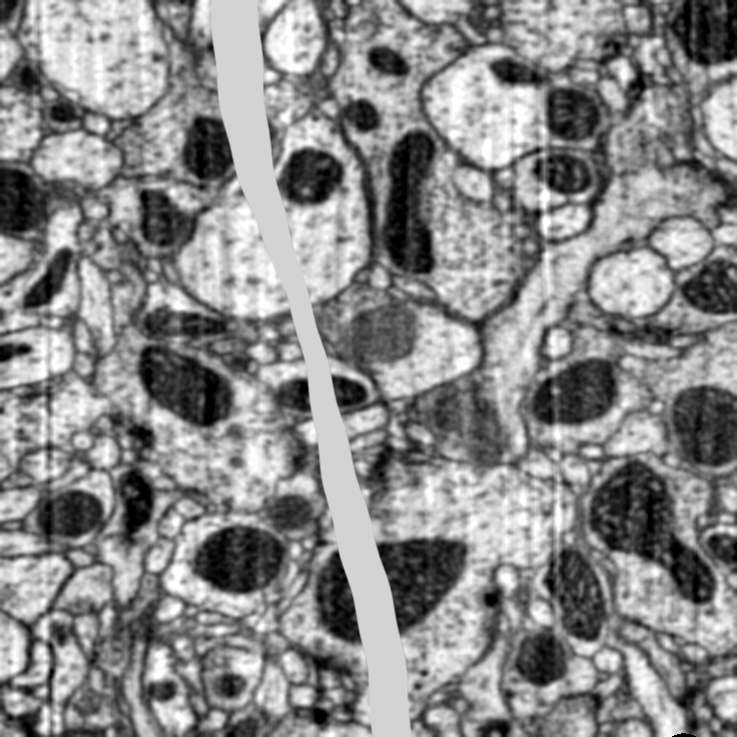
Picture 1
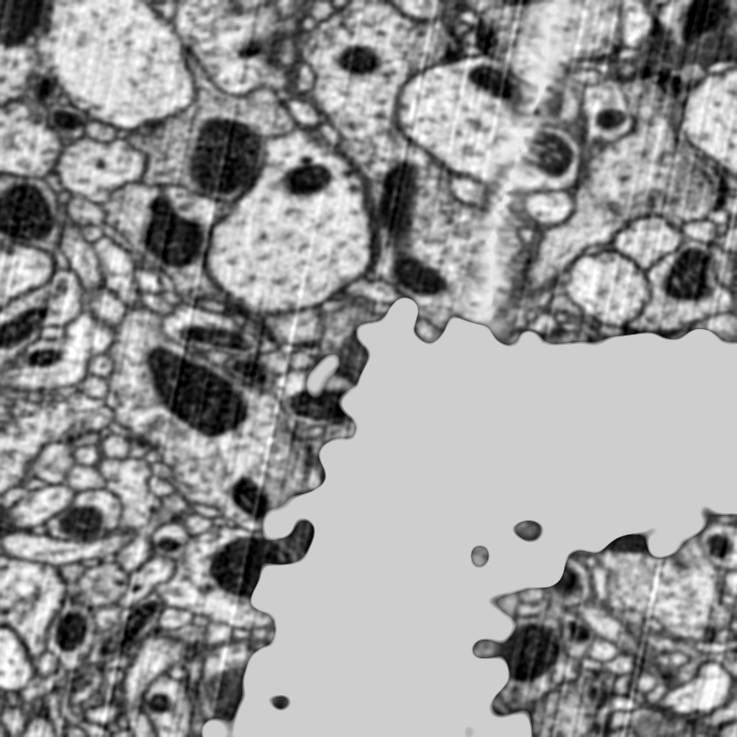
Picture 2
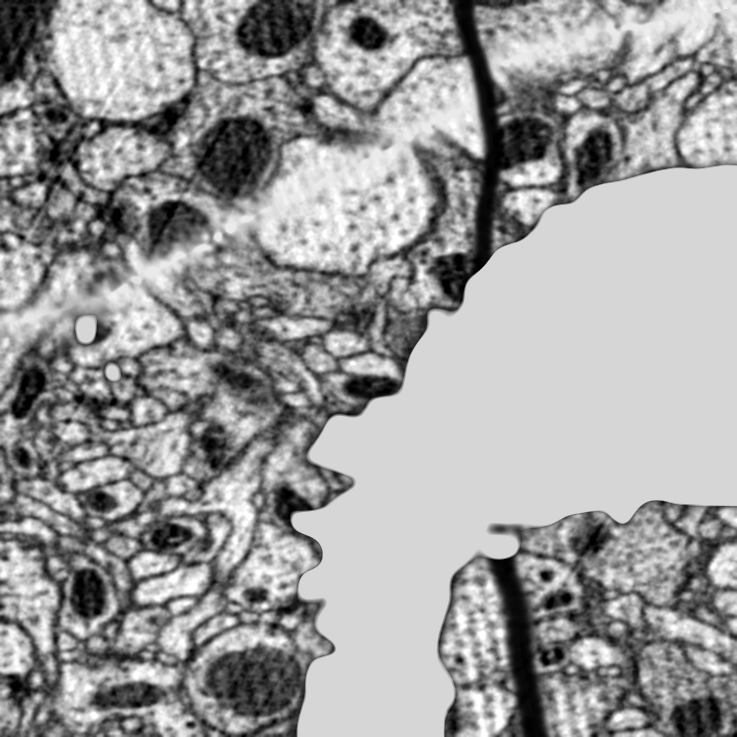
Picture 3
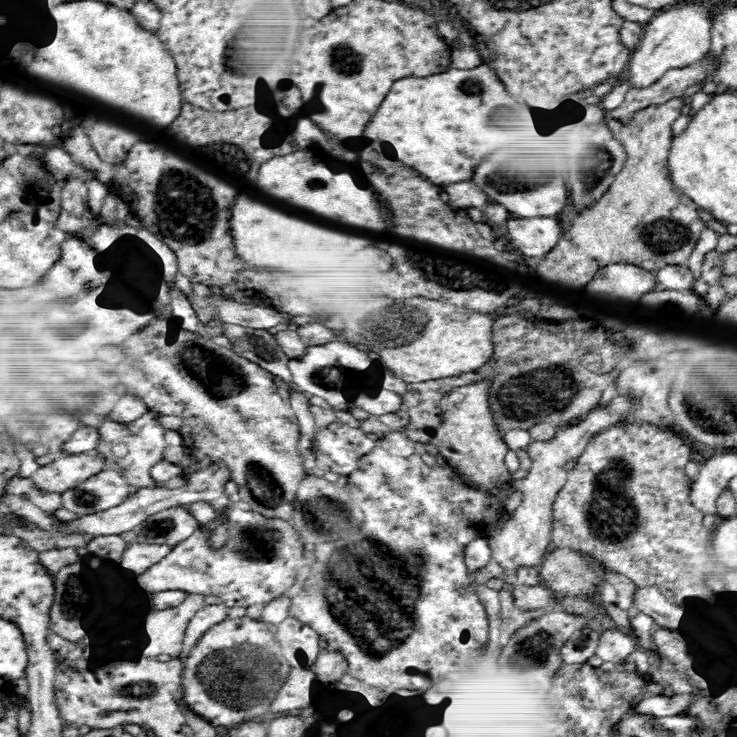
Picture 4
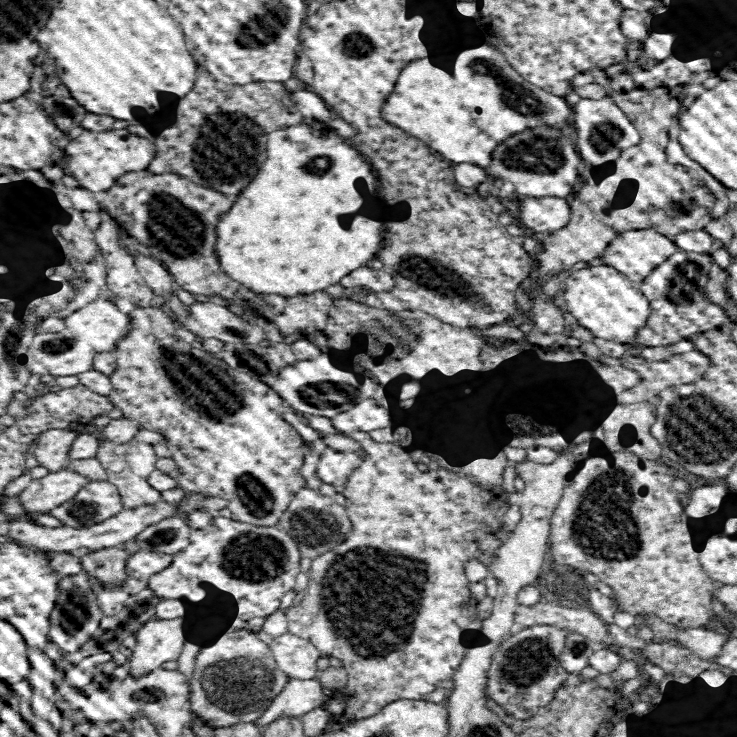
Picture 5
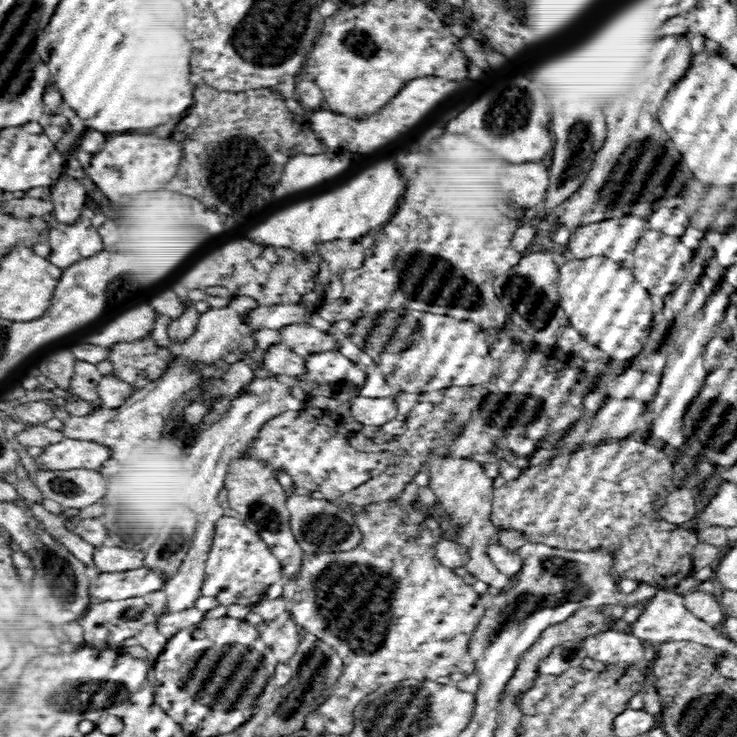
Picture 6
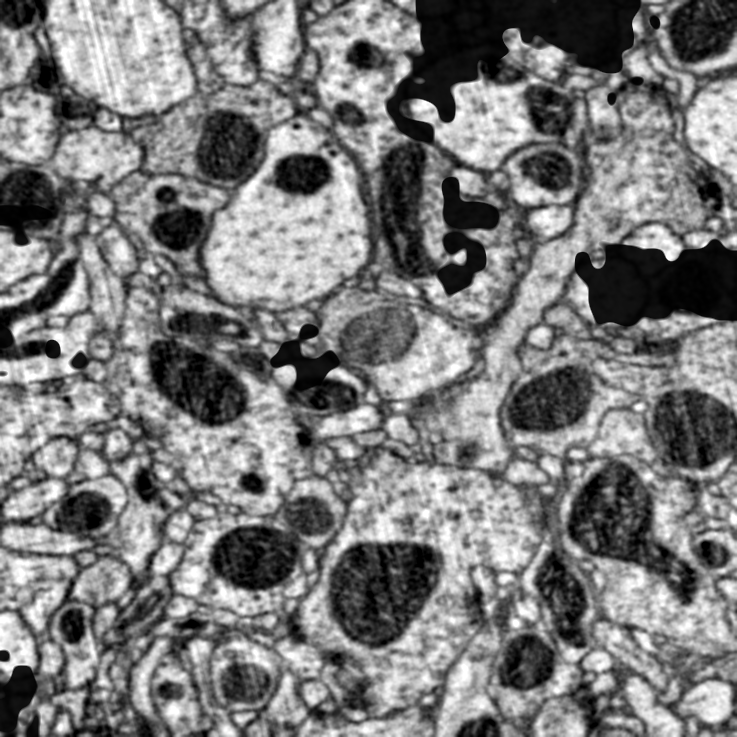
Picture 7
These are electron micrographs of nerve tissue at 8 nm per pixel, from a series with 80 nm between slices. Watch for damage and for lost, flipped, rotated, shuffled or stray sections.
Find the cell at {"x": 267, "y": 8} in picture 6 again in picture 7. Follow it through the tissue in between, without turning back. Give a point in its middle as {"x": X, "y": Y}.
{"x": 228, "y": 42}

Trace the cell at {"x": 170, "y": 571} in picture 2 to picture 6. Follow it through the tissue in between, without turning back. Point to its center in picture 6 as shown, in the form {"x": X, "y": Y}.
{"x": 109, "y": 559}

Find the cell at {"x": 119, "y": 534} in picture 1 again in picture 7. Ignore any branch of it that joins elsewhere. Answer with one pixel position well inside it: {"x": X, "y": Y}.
{"x": 140, "y": 533}

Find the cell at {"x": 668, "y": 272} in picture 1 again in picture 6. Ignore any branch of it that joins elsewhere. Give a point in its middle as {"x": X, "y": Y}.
{"x": 602, "y": 300}

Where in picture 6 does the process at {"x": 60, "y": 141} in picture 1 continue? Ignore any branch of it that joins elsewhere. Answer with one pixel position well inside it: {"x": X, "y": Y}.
{"x": 130, "y": 165}

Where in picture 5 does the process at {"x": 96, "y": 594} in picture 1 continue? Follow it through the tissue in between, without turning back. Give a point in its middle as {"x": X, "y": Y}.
{"x": 107, "y": 567}

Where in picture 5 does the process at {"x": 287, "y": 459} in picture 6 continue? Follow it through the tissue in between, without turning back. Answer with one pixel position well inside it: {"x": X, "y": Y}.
{"x": 334, "y": 468}

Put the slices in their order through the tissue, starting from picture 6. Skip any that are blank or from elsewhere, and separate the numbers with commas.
6, 3, 4, 5, 2, 7, 1

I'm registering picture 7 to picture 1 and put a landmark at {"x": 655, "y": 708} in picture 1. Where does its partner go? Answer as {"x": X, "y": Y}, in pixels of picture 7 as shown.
{"x": 643, "y": 710}

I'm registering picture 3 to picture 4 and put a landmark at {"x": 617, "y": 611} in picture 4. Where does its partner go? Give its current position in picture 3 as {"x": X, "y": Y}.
{"x": 594, "y": 623}

